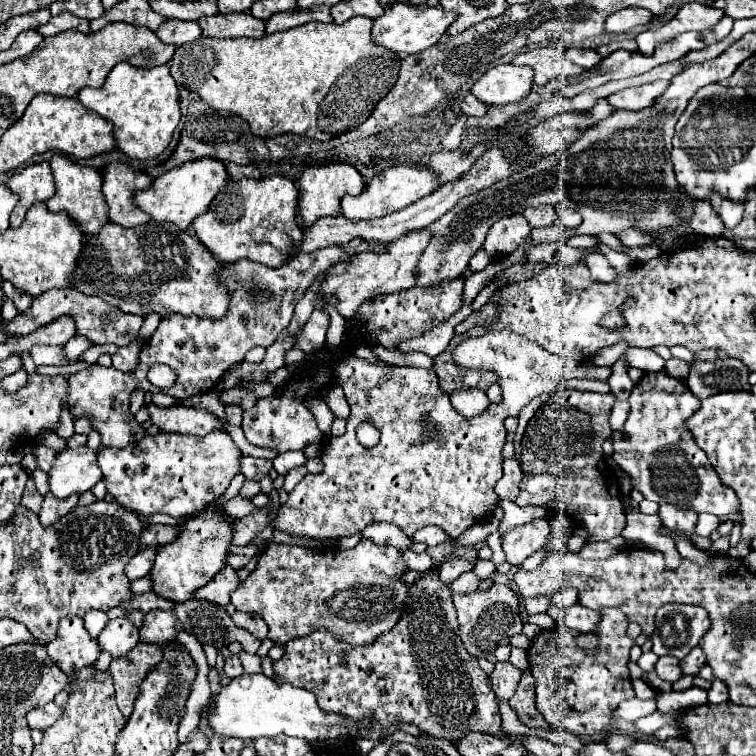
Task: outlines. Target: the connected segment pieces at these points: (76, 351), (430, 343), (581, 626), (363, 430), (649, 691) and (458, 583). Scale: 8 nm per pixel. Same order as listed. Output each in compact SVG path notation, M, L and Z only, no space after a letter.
M76 335L76 337L72 337L68 343L66 343L66 355L70 357L70 359L78 359L84 351L88 351L92 347L92 343L86 339L86 337L80 337L80 335Z
M472 303L465 304L448 321L436 326L434 331L428 331L426 335L420 335L418 339L414 339L414 343L410 343L410 347L406 347L404 353L422 351L422 353L426 353L430 357L440 355L448 347L450 339L454 337L454 327L472 313L471 305Z
M576 603L568 611L562 613L562 625L572 631L594 631L600 623L600 613Z
M362 421L360 427L358 427L358 441L364 445L364 447L376 447L378 441L380 441L380 431L374 423L370 421Z
M632 679L632 687L634 687L638 699L652 699L656 695L656 691L644 679Z
M468 571L468 573L462 573L454 583L452 583L452 591L454 593L470 593L474 589L478 589L478 577L474 571Z

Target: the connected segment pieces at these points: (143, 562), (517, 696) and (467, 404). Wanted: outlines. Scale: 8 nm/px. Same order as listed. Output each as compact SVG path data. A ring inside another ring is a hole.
M152 547L142 549L142 551L136 553L136 555L130 559L130 563L126 565L126 575L128 575L130 579L138 579L138 577L148 575L148 573L150 573L150 567L152 567L152 563L154 563L154 557L156 557L156 549L152 549Z
M530 671L522 673L522 679L520 679L520 683L514 691L514 697L512 697L512 709L516 711L518 719L524 725L550 729L546 719L542 719L542 715L538 715L538 711L536 711L536 705L534 705L534 677L532 677Z
M470 388L462 389L462 391L452 391L450 393L450 399L452 399L452 407L462 413L464 417L474 417L474 415L480 415L488 405L488 397L482 389Z

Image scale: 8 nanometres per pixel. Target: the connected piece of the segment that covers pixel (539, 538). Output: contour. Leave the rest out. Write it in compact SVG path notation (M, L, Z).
M534 519L526 525L508 529L502 535L502 549L510 565L520 565L526 557L544 547L550 535L550 523L546 519Z

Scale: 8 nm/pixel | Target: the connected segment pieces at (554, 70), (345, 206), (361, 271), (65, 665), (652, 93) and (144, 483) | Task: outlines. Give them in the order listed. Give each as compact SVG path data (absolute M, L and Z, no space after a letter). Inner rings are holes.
M542 47L542 49L526 51L522 55L516 55L512 63L530 65L534 69L536 85L548 85L550 81L554 81L562 75L580 75L580 71L584 71L582 67L568 61L564 51L556 49L556 47Z
M406 163L398 167L388 167L372 177L372 181L364 187L362 195L342 199L342 213L348 219L376 219L400 211L410 203L416 203L424 195L430 195L438 187L438 173L428 167L418 167L416 163Z
M422 229L422 231L410 231L406 235L402 235L400 239L392 241L386 245L384 253L374 253L374 251L364 251L354 255L350 261L344 263L336 263L328 275L328 279L322 283L322 291L316 299L316 307L320 307L320 297L322 293L334 293L338 295L340 303L338 303L338 311L344 315L344 319L350 319L358 305L364 299L370 299L376 293L394 293L406 287L416 287L418 285L418 261L420 255L424 253L424 249L430 245L430 231Z
M74 615L62 619L58 635L46 645L46 651L52 663L56 663L66 675L74 675L82 667L92 665L100 655L96 641L84 629L84 621Z
M654 81L648 85L640 87L630 87L622 89L618 93L612 93L608 99L616 109L626 109L626 111L640 111L646 107L652 107L656 99L668 89L670 81Z
M224 429L210 431L204 437L158 433L158 435L146 435L144 439L134 441L122 449L118 449L118 447L100 447L98 449L98 467L104 473L108 493L120 505L124 505L130 511L140 513L140 515L166 513L172 517L182 517L182 515L192 515L192 513L204 509L210 501L218 499L228 489L234 475L240 473L240 461L242 461L242 451L236 447L230 433Z

